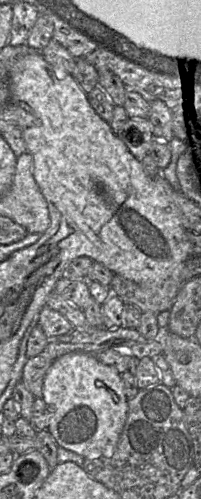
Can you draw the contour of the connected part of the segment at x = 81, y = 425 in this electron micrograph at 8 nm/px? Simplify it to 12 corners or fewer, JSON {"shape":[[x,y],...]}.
{"shape":[[92,353],[55,359],[47,431],[84,459],[111,457],[128,399]]}

